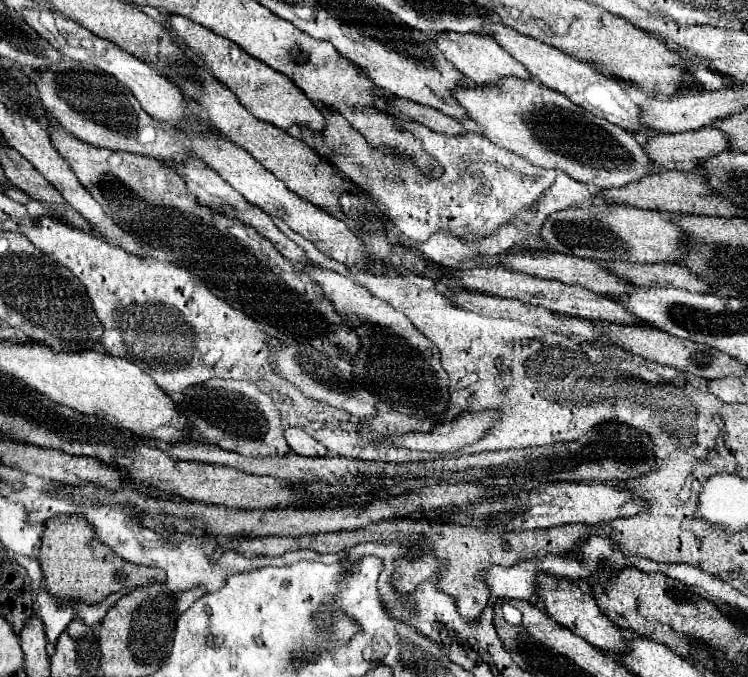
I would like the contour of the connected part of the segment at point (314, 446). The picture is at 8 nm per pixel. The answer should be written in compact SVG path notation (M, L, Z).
M288 426L284 430L284 438L288 442L288 446L296 452L296 454L302 454L302 456L324 456L326 454L326 448L316 442L312 436L308 436L302 428L298 426Z

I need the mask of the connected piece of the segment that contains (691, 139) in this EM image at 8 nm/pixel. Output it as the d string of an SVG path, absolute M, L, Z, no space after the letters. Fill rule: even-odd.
M716 128L690 130L676 134L652 134L646 138L644 152L656 162L656 172L678 170L692 172L700 158L720 154L728 148L724 132Z

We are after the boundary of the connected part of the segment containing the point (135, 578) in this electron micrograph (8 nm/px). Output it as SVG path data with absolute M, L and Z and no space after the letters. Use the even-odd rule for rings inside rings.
M64 514L48 518L48 522L44 524L38 560L44 570L44 586L50 594L54 594L58 600L74 598L86 604L102 602L102 598L112 592L144 586L152 580L162 582L162 578L166 578L164 570L142 568L132 562L124 562L116 558L112 550L100 546L100 542L96 542L96 532L92 530L92 524L84 518L84 514Z

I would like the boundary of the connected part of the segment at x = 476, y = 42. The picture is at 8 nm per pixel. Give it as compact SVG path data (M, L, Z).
M444 32L444 34L432 34L428 36L440 52L472 82L476 84L492 84L504 76L518 76L518 78L530 78L528 70L516 62L512 56L508 56L502 46L498 46L492 38L482 36L482 34L454 34L454 32Z

